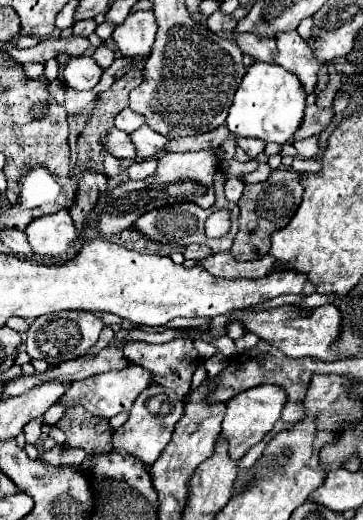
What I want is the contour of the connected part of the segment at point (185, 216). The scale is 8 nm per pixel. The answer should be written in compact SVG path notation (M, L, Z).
M217 173L215 175L215 205L225 205L225 209L229 209L231 213L231 229L229 233L221 238L210 239L205 235L205 229L203 229L203 223L205 219L215 211L215 205L209 207L209 209L203 209L195 203L175 203L175 205L167 205L167 207L161 207L161 209L153 209L145 215L141 215L137 221L135 221L135 229L141 231L143 235L147 235L149 239L153 241L159 241L159 243L177 243L181 247L187 247L191 243L197 243L197 245L206 245L210 247L212 254L224 252L231 248L231 243L233 243L233 237L237 233L237 225L233 225L233 211L237 209L235 203L227 201L225 195L223 195L223 185L225 185L225 177L223 173Z

